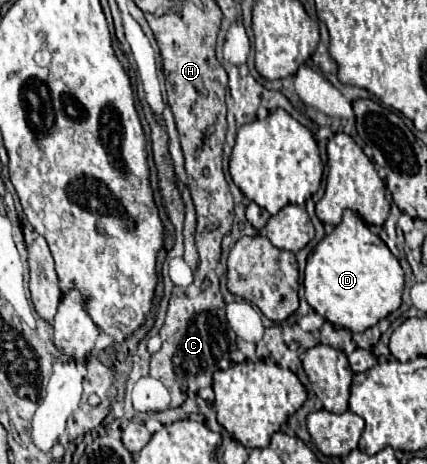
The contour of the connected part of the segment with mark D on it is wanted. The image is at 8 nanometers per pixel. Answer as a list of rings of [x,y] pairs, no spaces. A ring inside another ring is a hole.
[[[345,210],[341,224],[309,256],[303,286],[305,298],[317,314],[351,332],[363,332],[401,306],[403,268],[363,218],[353,210]]]

